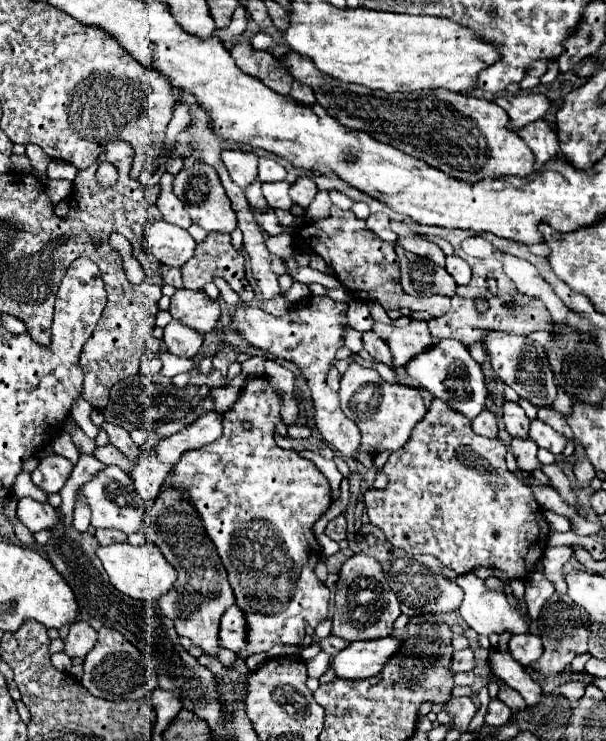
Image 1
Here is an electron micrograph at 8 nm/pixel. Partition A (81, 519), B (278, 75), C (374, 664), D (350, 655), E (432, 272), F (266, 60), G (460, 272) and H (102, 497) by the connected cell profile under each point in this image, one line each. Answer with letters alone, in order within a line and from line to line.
A
B F
C D
E
G
H

